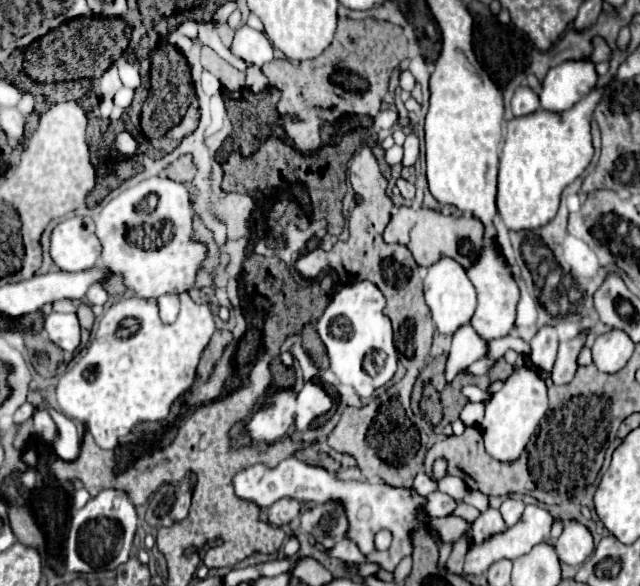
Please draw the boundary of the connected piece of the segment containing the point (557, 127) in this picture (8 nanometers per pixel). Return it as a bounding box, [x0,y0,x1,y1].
[496,90,602,230]

